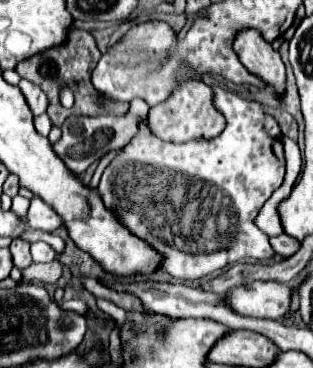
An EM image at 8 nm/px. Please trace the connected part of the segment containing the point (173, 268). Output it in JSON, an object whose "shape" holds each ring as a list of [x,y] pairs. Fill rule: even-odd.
{"shape":[[[211,85],[213,87],[213,105],[217,107],[217,111],[223,113],[225,121],[227,121],[227,127],[225,131],[217,137],[217,139],[211,139],[211,141],[191,141],[191,143],[167,143],[163,139],[159,139],[157,135],[153,135],[147,127],[147,117],[143,117],[139,121],[139,131],[137,135],[115,155],[115,159],[107,165],[107,169],[103,171],[103,177],[101,177],[101,183],[99,183],[99,195],[105,203],[107,209],[111,209],[111,213],[133,233],[137,235],[139,239],[143,239],[145,243],[149,243],[155,251],[161,253],[163,261],[161,261],[161,269],[165,273],[169,273],[171,277],[177,277],[177,279],[201,279],[205,275],[211,275],[213,271],[221,271],[225,269],[227,265],[235,263],[235,261],[241,261],[241,259],[257,259],[257,261],[269,261],[273,259],[275,251],[271,249],[269,245],[269,237],[255,225],[255,217],[257,213],[261,211],[263,203],[271,197],[271,193],[281,187],[281,183],[285,177],[285,157],[282,142],[279,139],[275,139],[265,131],[265,111],[261,107],[261,103],[257,101],[247,101],[219,85]]]}

